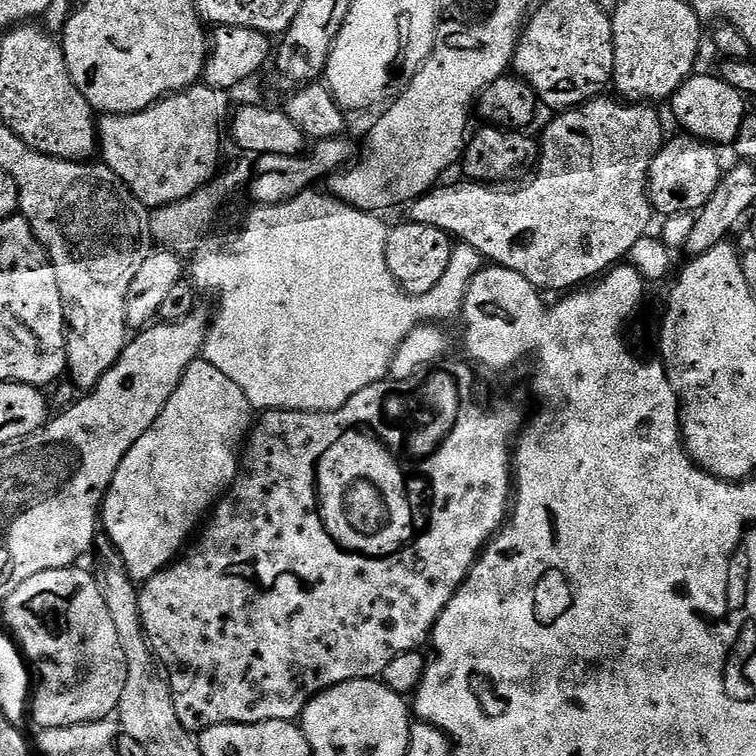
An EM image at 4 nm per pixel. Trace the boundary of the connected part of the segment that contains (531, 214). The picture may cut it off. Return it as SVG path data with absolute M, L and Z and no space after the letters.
M601 94L594 100L587 100L584 104L578 105L577 108L570 108L553 115L556 117L549 122L548 129L544 132L544 144L542 140L542 151L539 153L538 163L531 173L533 176L525 184L520 184L517 188L508 188L512 186L501 186L496 182L477 182L475 180L464 180L459 182L460 184L447 184L447 182L444 182L407 205L407 219L414 224L434 226L438 230L445 232L447 236L455 238L459 243L474 246L474 250L478 250L478 254L485 261L522 274L522 278L526 278L526 282L530 282L541 293L560 292L556 294L564 294L569 290L576 290L581 286L587 285L593 278L599 277L613 266L619 265L623 261L620 259L631 248L633 251L639 245L642 237L649 235L650 229L648 228L651 220L654 220L652 204L648 198L650 162L660 152L666 140L664 128L660 125L660 116L655 112L657 110L655 107L647 104L624 103L619 99L616 99L617 101L607 100L606 97L607 95Z

